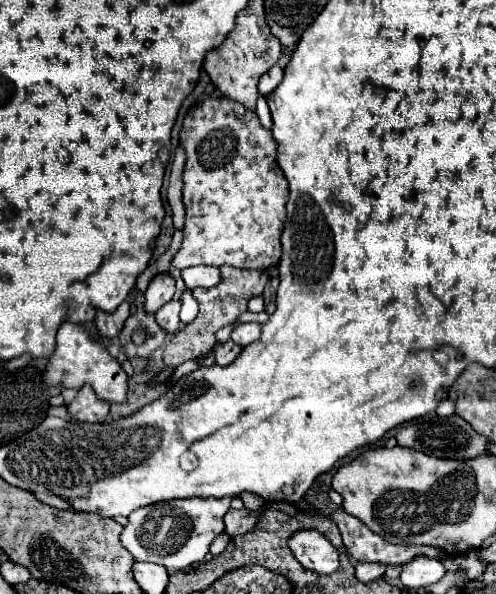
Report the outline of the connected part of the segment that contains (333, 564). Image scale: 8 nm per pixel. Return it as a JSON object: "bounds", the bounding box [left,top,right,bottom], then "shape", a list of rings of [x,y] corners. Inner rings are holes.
{"bounds":[288,528,340,574],"shape":[[[304,528],[292,534],[288,548],[306,570],[316,574],[332,574],[340,566],[338,548],[316,528]]]}

